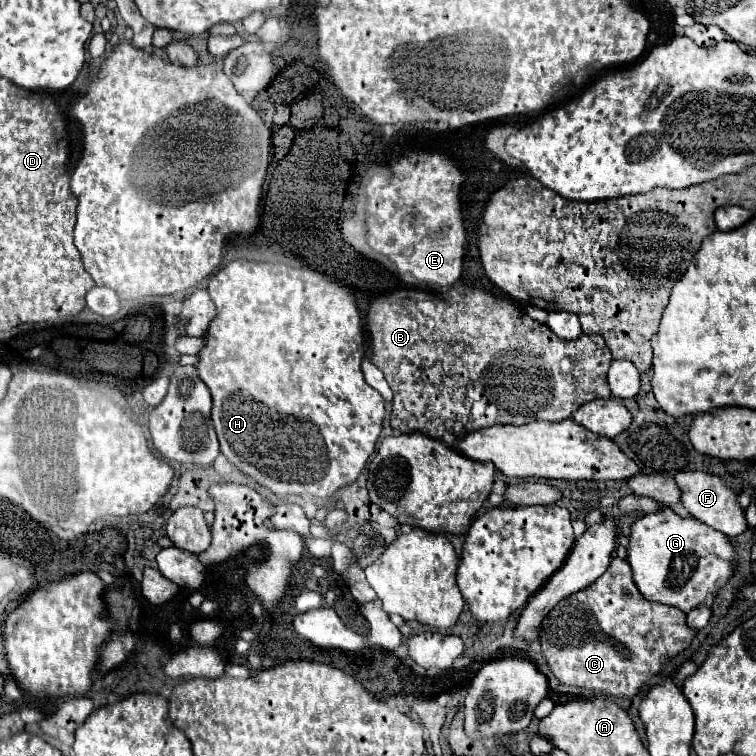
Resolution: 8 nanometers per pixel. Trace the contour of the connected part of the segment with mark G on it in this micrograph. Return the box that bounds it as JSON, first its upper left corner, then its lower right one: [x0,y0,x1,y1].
[627,504,739,612]

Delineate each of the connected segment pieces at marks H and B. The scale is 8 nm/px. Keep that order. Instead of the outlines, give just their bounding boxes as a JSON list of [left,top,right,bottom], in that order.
[[195,258,385,498],[367,286,613,440]]

